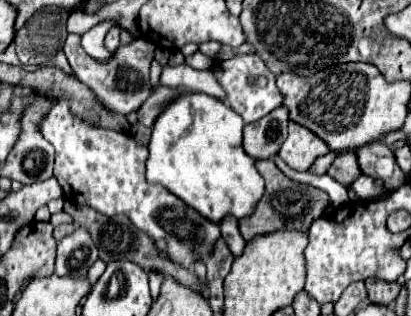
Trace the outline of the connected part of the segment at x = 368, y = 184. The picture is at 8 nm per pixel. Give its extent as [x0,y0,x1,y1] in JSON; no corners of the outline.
[352,175,386,201]

